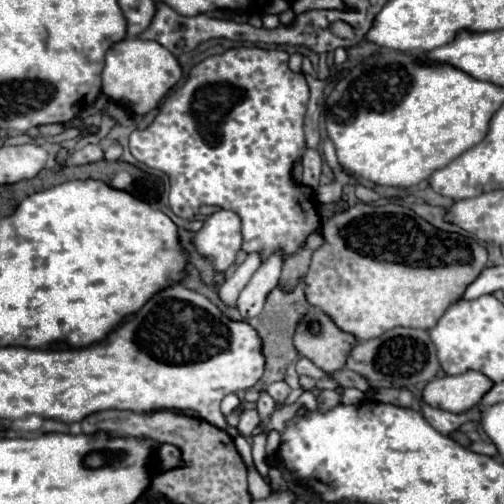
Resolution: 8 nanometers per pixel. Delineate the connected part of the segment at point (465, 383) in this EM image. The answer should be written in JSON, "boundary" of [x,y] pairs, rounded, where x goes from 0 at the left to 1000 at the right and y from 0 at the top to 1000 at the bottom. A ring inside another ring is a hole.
{"boundary":[[[923,738],[911,746],[859,750],[839,774],[839,798],[887,817],[923,817],[950,802],[954,786],[978,758],[954,738]]]}

